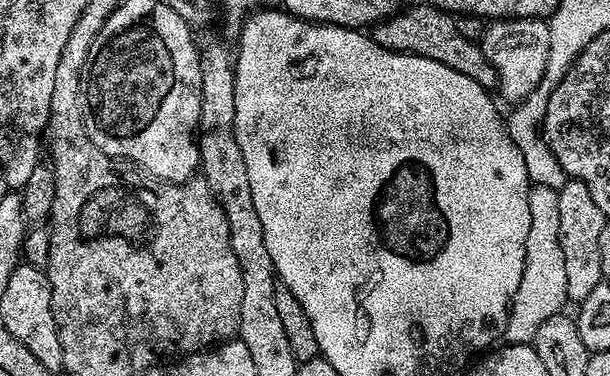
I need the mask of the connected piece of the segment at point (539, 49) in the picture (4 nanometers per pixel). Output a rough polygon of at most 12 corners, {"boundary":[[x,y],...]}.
{"boundary":[[492,20],[479,41],[496,86],[519,104],[544,79],[547,21]]}

